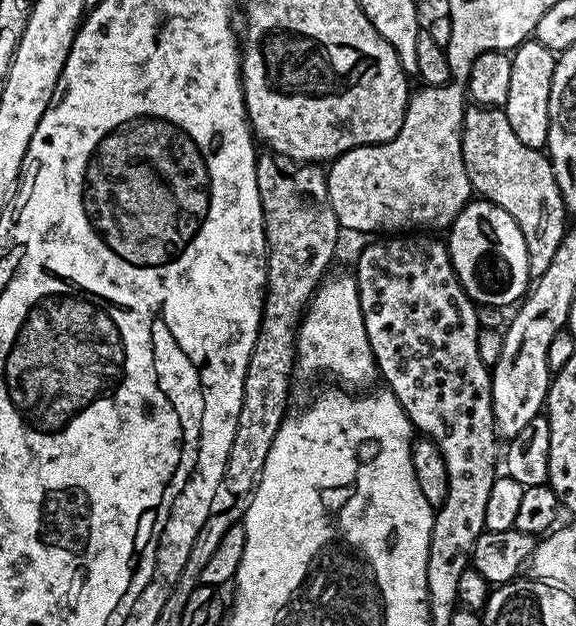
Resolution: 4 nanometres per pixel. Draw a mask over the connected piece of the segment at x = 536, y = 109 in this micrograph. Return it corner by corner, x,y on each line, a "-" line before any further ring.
533,38
525,40
519,48
513,49
510,56
512,78
508,85
508,102
504,105
504,111
516,138
520,138
524,146
539,150
545,149
548,138
548,98
552,90
555,59
556,53

